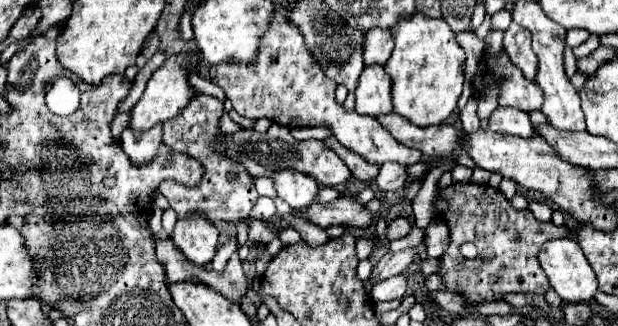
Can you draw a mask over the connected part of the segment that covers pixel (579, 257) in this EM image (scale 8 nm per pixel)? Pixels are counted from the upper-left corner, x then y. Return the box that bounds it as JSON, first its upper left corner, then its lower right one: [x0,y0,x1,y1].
[537,238,597,302]

